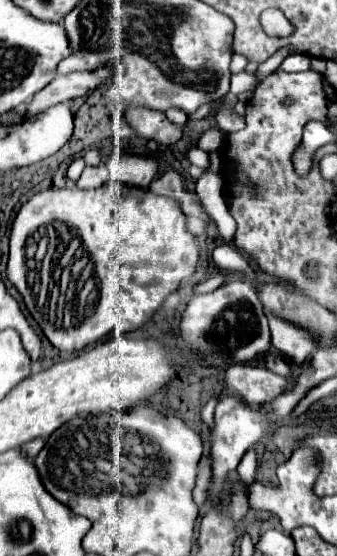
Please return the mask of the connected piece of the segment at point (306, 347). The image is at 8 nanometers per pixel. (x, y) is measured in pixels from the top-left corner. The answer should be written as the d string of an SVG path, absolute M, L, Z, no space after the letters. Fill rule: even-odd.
M273 318L271 336L273 350L289 358L293 364L303 364L307 356L317 348L317 344L311 340L313 336L307 330L301 330L299 326L293 326L281 318Z

